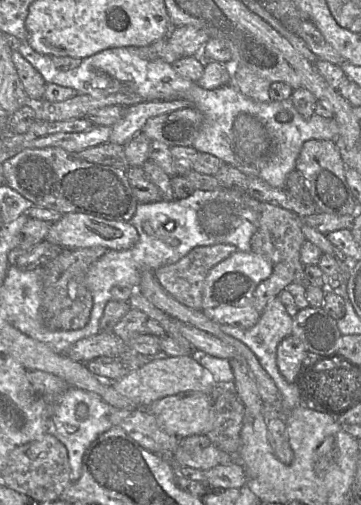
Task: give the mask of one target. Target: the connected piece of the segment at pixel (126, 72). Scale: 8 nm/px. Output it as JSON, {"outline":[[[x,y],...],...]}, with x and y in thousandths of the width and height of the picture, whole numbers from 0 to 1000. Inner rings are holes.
{"outline":[[[53,83],[50,103],[114,147],[127,166],[202,174],[216,186],[285,194],[346,184],[377,186],[396,200],[507,196],[526,202],[565,230],[532,291],[554,303],[593,307],[623,325],[687,349],[720,352],[762,372],[789,370],[801,343],[820,335],[848,279],[931,277],[939,265],[925,234],[870,226],[848,236],[820,218],[806,194],[778,202],[715,202],[637,166],[590,178],[565,176],[488,145],[474,127],[438,115],[413,89],[294,97],[230,117],[219,133],[191,141],[155,135],[144,111],[105,105],[75,83]]]}

